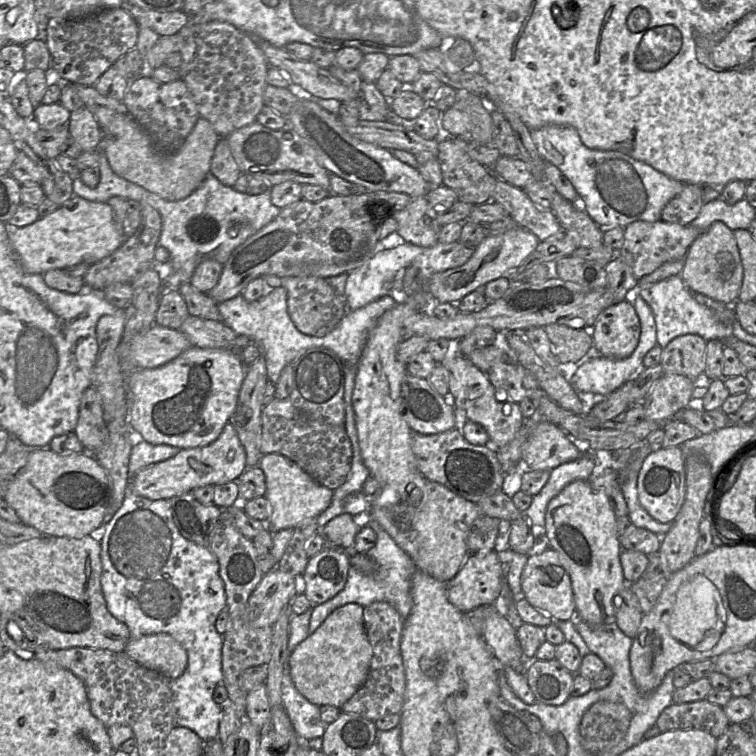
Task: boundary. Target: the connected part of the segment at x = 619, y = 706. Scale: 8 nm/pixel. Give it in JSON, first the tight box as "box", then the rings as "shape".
{"box":[580,700,631,753],"shape":[[[599,700],[584,713],[580,743],[591,753],[601,753],[616,746],[626,735],[631,712],[622,703]]]}

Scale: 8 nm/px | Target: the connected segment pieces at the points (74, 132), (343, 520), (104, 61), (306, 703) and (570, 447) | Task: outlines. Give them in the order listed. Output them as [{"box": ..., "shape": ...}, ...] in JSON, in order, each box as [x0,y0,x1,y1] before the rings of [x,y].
[{"box":[68,106,102,152],"shape":[[[86,106],[70,112],[68,130],[83,152],[96,150],[102,139],[102,130]]]},{"box":[320,513,360,552],"shape":[[[343,513],[330,520],[320,533],[328,544],[346,552],[352,552],[355,536],[360,529],[351,514]]]},{"box":[45,8,139,86],"shape":[[[123,8],[100,10],[82,18],[51,18],[45,43],[53,67],[65,84],[94,86],[99,78],[128,51],[136,47],[139,26]]]},{"box":[282,665,327,742],"shape":[[[289,665],[282,676],[282,705],[285,708],[297,735],[308,742],[323,737],[327,725],[320,716],[320,707],[306,699],[295,687]]]},{"box":[522,419,583,470],"shape":[[[543,419],[532,430],[523,446],[522,466],[529,470],[549,470],[574,461],[583,452],[559,426]]]}]

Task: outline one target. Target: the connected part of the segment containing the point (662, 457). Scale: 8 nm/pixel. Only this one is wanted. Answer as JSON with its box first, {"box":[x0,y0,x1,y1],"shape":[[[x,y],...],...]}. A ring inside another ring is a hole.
{"box":[637,446,685,523],"shape":[[[679,446],[660,448],[643,461],[637,479],[638,500],[647,513],[660,523],[673,523],[685,500],[685,454]]]}

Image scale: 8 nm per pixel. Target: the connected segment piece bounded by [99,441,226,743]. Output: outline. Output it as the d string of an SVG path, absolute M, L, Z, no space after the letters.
M146 441L133 446L130 454L128 484L121 507L100 530L101 588L108 611L124 623L131 639L165 633L174 638L186 650L188 663L185 672L170 680L176 709L176 725L195 732L206 743L218 736L222 707L213 701L216 686L222 683L223 635L215 628L219 613L226 609L224 583L219 575L219 563L209 547L202 547L185 539L177 529L172 515L170 499L150 500L136 495L132 490L133 477L143 468L176 456L181 449L165 445L153 445Z

